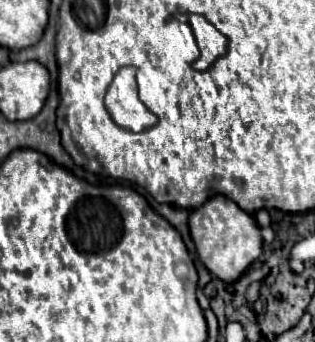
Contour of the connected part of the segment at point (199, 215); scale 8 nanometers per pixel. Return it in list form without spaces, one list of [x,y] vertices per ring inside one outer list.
[[[213,196],[201,208],[193,210],[189,214],[189,228],[199,260],[223,282],[235,282],[261,254],[261,234],[255,218],[225,196]]]

